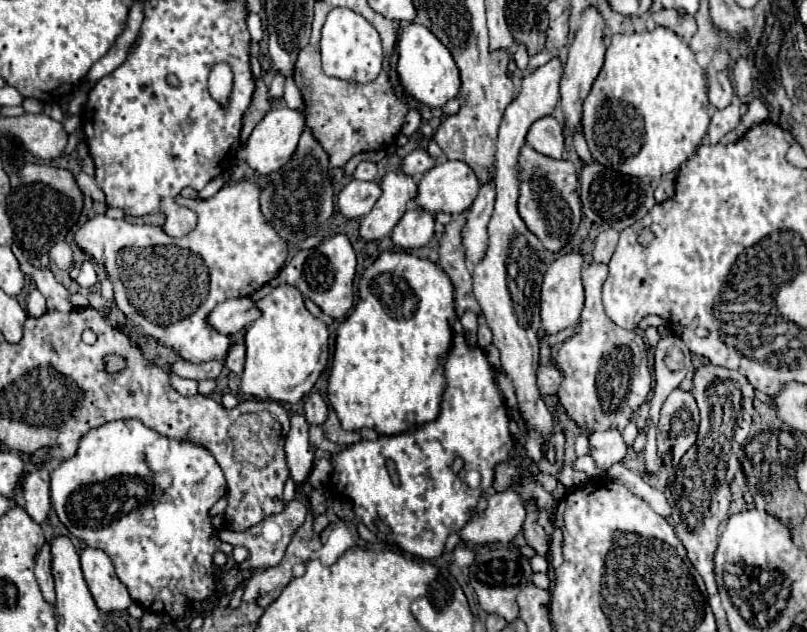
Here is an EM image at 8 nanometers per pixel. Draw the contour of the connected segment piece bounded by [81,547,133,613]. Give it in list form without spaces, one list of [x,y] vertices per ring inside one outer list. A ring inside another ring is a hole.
[[[85,547],[81,553],[81,569],[99,611],[123,611],[133,603],[125,585],[117,579],[113,563],[103,549]]]

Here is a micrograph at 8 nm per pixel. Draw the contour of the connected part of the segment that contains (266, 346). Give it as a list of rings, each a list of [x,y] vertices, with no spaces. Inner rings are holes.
[[[279,285],[273,293],[257,301],[257,305],[261,317],[245,333],[247,363],[241,375],[241,391],[257,399],[297,403],[311,393],[315,381],[327,367],[327,325],[307,311],[299,289],[291,285]]]

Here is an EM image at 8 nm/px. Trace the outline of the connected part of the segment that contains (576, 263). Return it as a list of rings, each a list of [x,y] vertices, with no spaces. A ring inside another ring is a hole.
[[[575,249],[565,255],[559,255],[547,269],[541,285],[541,323],[547,333],[559,333],[565,327],[579,323],[581,309],[583,309],[581,267],[583,267],[583,253]]]

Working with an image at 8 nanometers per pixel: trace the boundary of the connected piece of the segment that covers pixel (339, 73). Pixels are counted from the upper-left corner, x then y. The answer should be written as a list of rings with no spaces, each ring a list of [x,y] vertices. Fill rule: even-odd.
[[[337,7],[327,15],[327,21],[323,25],[321,59],[323,59],[323,73],[329,77],[337,77],[351,83],[373,81],[383,65],[383,47],[379,33],[361,15],[353,13],[351,9]]]

